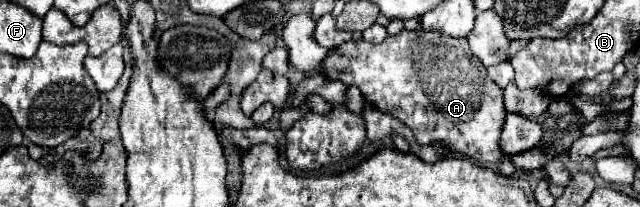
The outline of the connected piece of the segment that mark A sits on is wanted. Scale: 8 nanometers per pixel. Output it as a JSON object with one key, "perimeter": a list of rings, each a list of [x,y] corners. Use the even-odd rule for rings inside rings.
{"perimeter":[[[416,29],[416,31],[400,31],[394,37],[386,37],[378,45],[366,43],[364,39],[348,41],[334,47],[334,51],[330,51],[326,59],[320,63],[320,67],[306,75],[308,77],[322,75],[326,79],[338,79],[348,87],[358,85],[368,103],[372,103],[378,111],[388,113],[400,119],[404,125],[408,125],[414,131],[416,141],[420,145],[442,143],[446,149],[450,149],[452,155],[472,157],[474,161],[488,165],[494,165],[504,157],[500,147],[500,133],[506,119],[502,89],[496,83],[492,83],[492,79],[486,75],[486,67],[470,51],[468,41],[464,37],[454,39],[438,35],[434,31]],[[458,43],[464,43],[466,51]]]}

